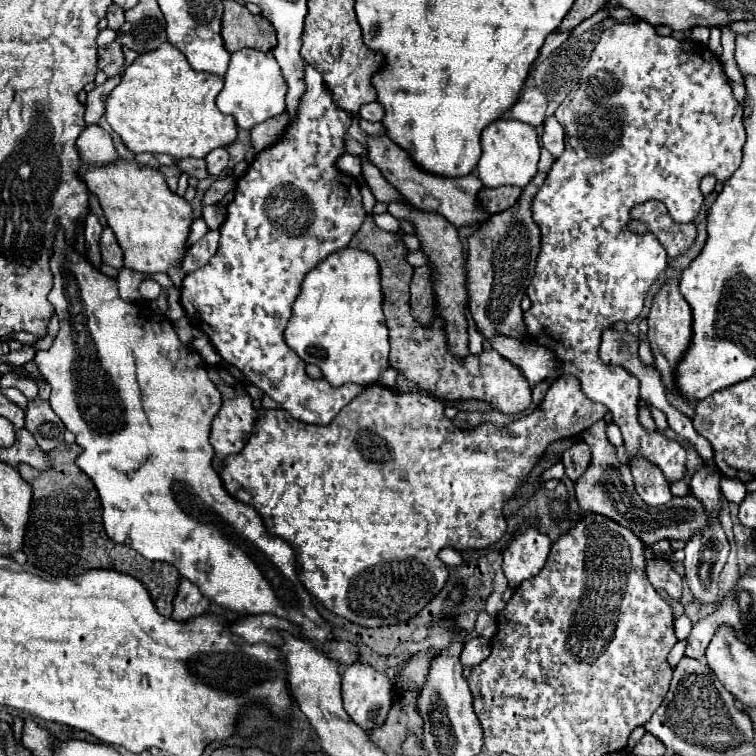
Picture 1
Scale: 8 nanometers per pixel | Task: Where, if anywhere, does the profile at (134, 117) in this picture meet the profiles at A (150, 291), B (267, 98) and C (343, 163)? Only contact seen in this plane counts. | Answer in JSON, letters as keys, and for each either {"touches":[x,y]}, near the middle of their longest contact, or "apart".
{"A":"apart","B":{"touches":[220,109]},"C":"apart"}

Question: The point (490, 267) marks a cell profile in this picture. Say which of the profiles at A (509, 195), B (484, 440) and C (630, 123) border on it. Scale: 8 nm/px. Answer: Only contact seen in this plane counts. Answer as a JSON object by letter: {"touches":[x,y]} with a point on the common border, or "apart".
{"A":{"touches":[511,206]},"B":"apart","C":{"touches":[539,231]}}

